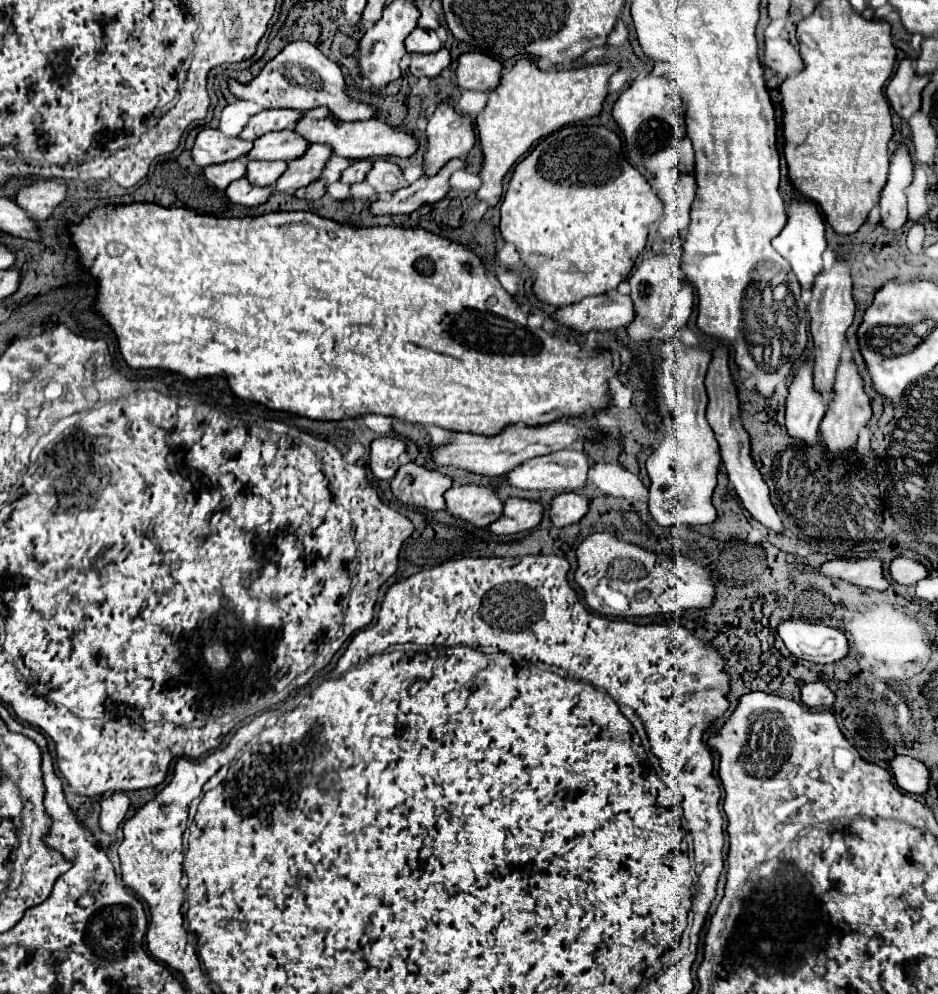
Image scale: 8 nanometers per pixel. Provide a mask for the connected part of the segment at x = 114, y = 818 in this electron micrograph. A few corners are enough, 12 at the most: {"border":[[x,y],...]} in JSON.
{"border":[[115,792],[101,802],[103,832],[115,834],[131,800]]}

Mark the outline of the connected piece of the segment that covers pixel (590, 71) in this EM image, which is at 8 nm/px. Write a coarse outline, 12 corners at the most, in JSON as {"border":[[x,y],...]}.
{"border":[[521,58],[477,116],[479,200],[541,138],[597,116],[617,62]]}

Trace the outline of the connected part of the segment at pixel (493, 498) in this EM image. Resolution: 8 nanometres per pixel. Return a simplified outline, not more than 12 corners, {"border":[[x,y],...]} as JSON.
{"border":[[453,486],[445,500],[453,516],[473,526],[493,524],[505,504],[493,488]]}

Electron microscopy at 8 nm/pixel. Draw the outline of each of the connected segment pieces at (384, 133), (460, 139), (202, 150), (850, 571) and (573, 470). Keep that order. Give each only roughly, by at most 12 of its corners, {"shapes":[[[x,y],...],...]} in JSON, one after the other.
{"shapes":[[[305,112],[295,130],[337,156],[409,158],[413,134],[383,120],[339,122]],[[451,100],[427,124],[425,174],[465,156],[477,142],[471,116]],[[203,128],[193,146],[193,160],[205,168],[237,160],[253,142]],[[879,558],[831,560],[821,574],[887,590]],[[565,448],[533,458],[507,480],[515,488],[577,492],[589,456]]]}

